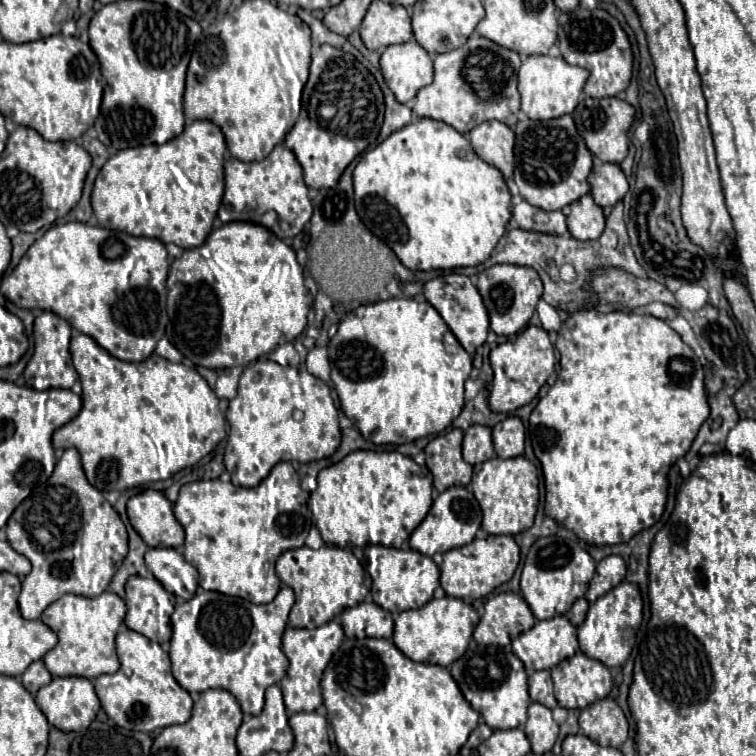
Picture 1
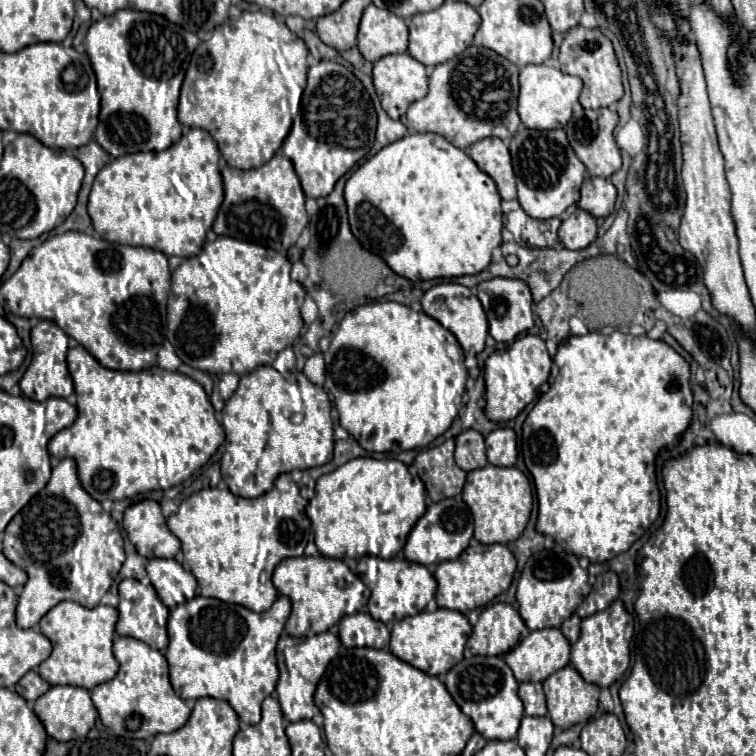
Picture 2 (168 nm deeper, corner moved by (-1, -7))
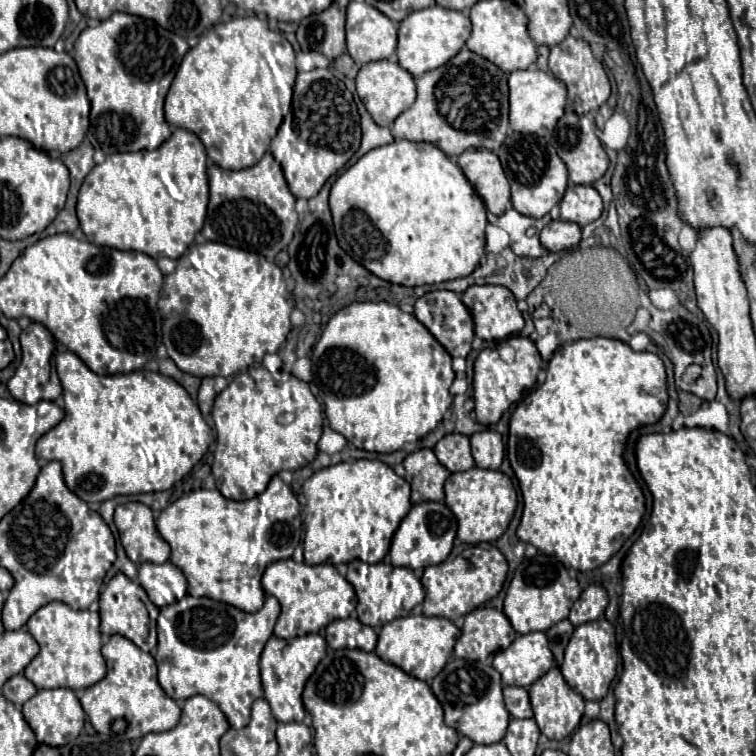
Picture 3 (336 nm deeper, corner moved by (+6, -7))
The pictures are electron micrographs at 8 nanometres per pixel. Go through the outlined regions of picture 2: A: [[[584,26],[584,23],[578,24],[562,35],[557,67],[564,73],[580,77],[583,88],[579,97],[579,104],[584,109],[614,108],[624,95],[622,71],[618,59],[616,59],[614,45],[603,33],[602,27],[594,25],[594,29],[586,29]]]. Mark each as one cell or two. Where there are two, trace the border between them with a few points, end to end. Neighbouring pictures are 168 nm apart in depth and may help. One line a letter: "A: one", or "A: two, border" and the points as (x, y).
A: one

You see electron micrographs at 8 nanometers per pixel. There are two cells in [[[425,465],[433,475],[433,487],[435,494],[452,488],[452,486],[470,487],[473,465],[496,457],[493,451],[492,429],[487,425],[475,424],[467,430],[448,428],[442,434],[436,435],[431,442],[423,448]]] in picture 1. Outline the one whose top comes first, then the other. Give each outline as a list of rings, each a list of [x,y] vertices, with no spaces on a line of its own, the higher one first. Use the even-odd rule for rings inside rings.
[[[475,424],[464,430],[462,457],[464,462],[472,465],[496,457],[493,451],[492,429],[489,426]]]
[[[448,428],[436,435],[423,448],[425,465],[433,475],[435,494],[452,488],[452,486],[470,487],[473,465],[464,462],[462,457],[462,441],[464,430]]]

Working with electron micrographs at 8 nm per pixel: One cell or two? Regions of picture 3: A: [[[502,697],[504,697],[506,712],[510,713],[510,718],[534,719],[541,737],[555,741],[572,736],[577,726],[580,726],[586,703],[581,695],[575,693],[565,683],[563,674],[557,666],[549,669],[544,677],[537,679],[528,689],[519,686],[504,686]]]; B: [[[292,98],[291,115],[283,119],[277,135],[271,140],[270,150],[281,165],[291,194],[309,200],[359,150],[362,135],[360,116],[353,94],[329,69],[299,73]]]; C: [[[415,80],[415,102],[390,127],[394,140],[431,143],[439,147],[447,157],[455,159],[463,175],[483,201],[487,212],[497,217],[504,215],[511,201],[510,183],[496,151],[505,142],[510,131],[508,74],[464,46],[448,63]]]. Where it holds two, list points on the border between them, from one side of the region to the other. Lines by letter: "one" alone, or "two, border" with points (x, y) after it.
A: two, border (527, 689), (530, 704), (532, 718)
B: one
C: two, border (495, 152), (487, 148), (470, 147), (465, 149), (455, 159)

